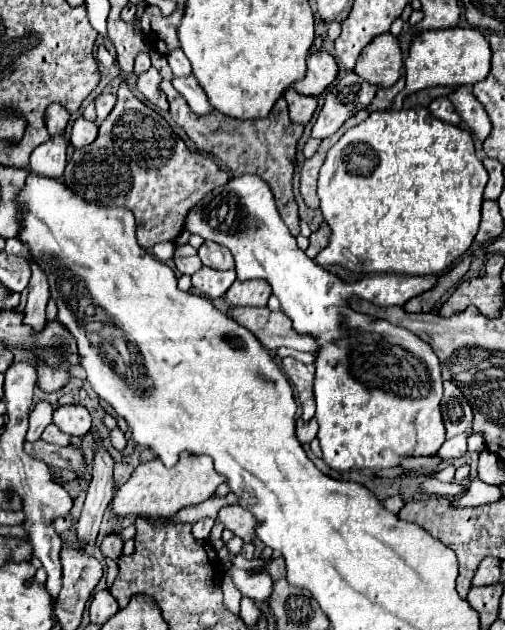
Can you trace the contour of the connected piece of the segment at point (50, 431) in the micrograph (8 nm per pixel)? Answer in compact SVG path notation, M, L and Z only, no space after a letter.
M53 423L48 425L41 435L41 439L50 444L65 447L70 444L70 436L60 431Z

